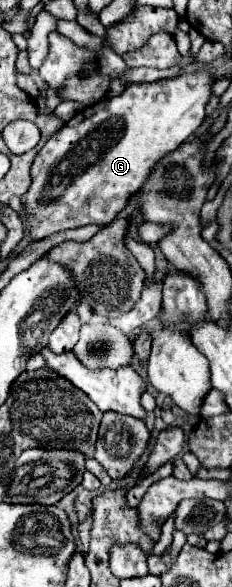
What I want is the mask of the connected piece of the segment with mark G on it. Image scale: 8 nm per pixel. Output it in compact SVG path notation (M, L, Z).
M194 72L160 82L130 84L120 96L112 100L100 100L68 120L64 128L58 130L36 154L32 164L32 184L22 196L26 212L24 220L32 242L48 238L60 230L80 228L86 224L110 224L146 182L150 168L154 168L160 158L174 152L202 126L204 106L212 96L212 82L214 78L210 74Z

